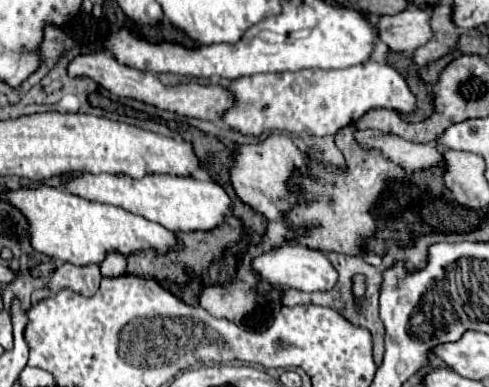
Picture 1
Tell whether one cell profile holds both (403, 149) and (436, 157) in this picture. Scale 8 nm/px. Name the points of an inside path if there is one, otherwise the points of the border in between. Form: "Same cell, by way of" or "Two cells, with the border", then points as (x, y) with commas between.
Same cell, by way of (417, 157)

